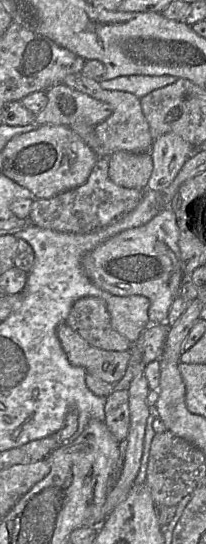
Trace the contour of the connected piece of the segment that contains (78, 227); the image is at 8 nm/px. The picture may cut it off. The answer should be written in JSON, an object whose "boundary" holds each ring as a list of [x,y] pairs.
{"boundary":[[[98,158],[84,184],[51,198],[34,199],[28,216],[31,223],[57,232],[87,234],[108,226],[133,210],[140,203],[144,189],[126,188],[114,183],[108,175],[108,158]]]}

